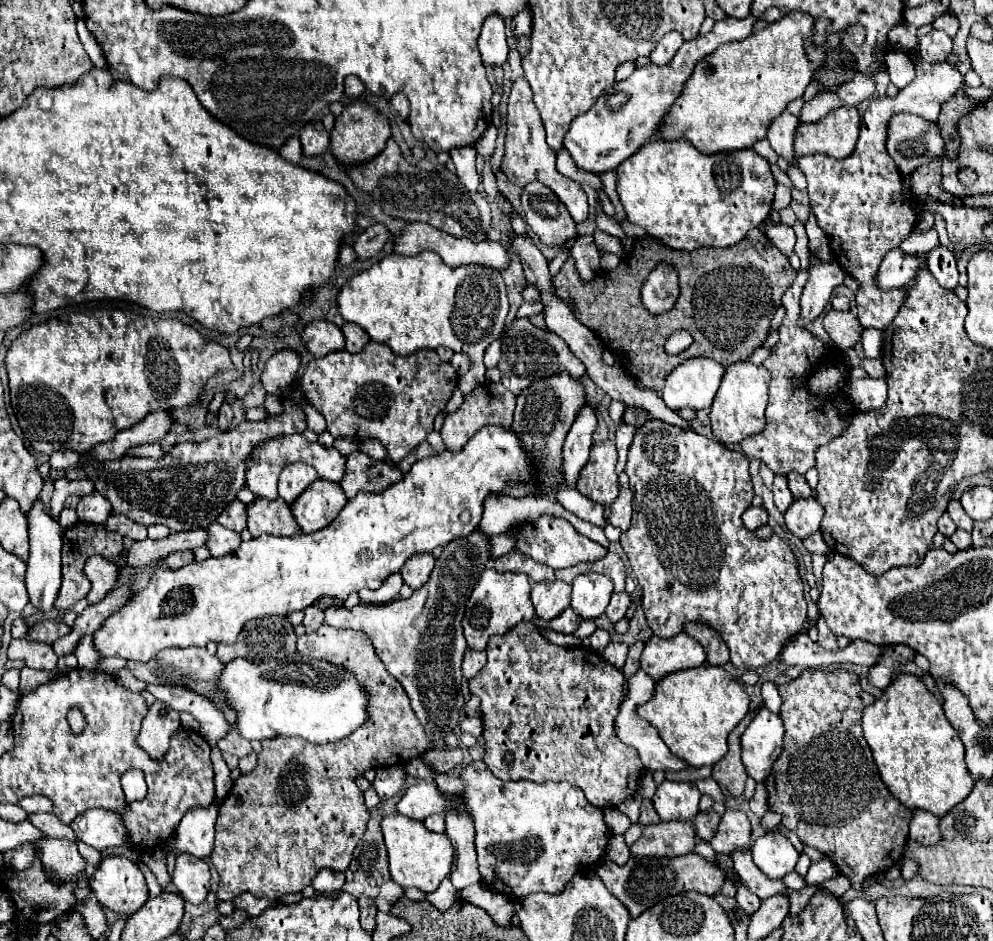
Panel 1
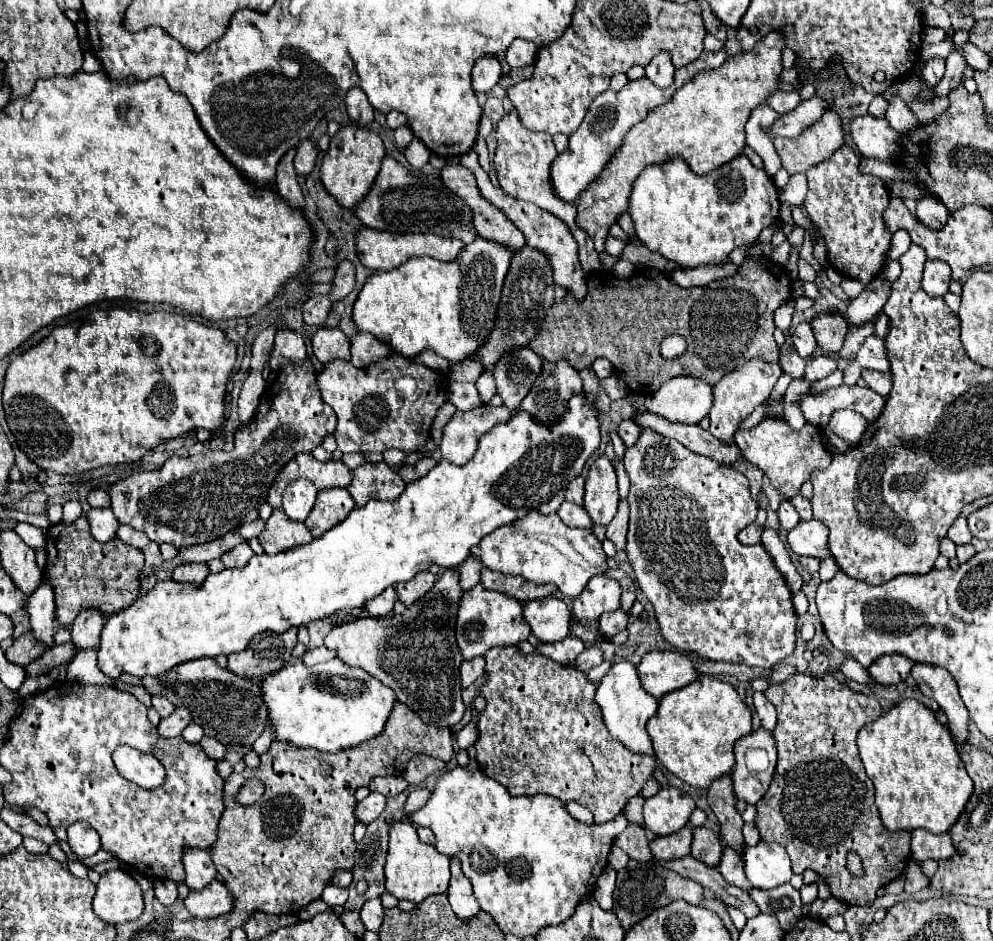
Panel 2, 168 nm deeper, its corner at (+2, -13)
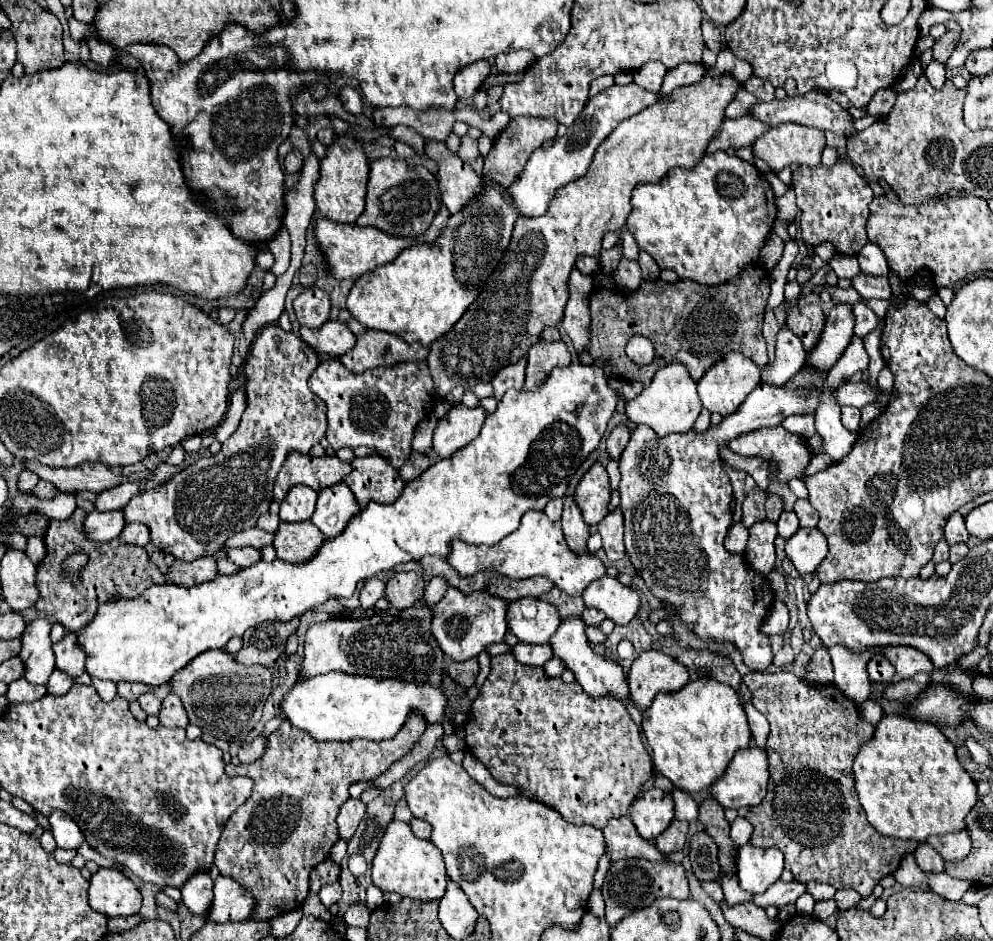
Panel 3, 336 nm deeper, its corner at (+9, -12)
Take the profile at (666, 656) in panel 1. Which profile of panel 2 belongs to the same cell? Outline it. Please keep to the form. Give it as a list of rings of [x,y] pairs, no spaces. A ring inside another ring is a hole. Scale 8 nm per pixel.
[[[672,649],[646,653],[636,669],[644,691],[654,699],[660,699],[662,695],[682,689],[698,679],[692,661]]]

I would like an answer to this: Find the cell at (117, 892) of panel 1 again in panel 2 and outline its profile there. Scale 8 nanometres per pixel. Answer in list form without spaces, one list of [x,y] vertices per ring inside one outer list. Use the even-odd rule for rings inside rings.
[[[108,871],[98,881],[92,911],[112,925],[134,921],[144,911],[142,889],[126,871]]]

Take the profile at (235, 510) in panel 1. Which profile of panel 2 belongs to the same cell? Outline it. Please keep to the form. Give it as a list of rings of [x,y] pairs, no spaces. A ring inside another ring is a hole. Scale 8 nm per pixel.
[[[258,519],[258,521],[252,521],[250,525],[242,525],[242,529],[238,529],[238,533],[242,533],[246,539],[252,539],[252,537],[258,537],[264,529],[264,521]]]

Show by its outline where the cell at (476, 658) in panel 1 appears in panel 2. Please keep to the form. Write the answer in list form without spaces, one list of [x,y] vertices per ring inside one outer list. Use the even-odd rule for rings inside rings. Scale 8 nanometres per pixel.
[[[474,657],[470,661],[462,661],[462,665],[460,665],[460,683],[462,683],[462,687],[472,685],[484,673],[484,665],[486,665],[484,657]]]

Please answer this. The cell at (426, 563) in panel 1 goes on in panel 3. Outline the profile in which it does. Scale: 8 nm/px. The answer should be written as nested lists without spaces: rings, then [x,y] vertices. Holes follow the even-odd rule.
[[[395,572],[385,582],[385,598],[393,608],[403,610],[423,600],[425,582],[417,572]]]

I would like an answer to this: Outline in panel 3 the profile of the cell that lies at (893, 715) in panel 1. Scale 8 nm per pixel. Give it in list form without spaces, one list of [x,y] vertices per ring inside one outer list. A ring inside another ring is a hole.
[[[883,714],[875,726],[871,742],[865,742],[855,756],[853,774],[861,806],[867,812],[867,820],[883,834],[891,838],[915,838],[925,840],[929,836],[959,832],[965,828],[965,816],[977,800],[975,782],[963,770],[955,756],[955,746],[941,734],[931,722],[917,722],[899,714]]]

